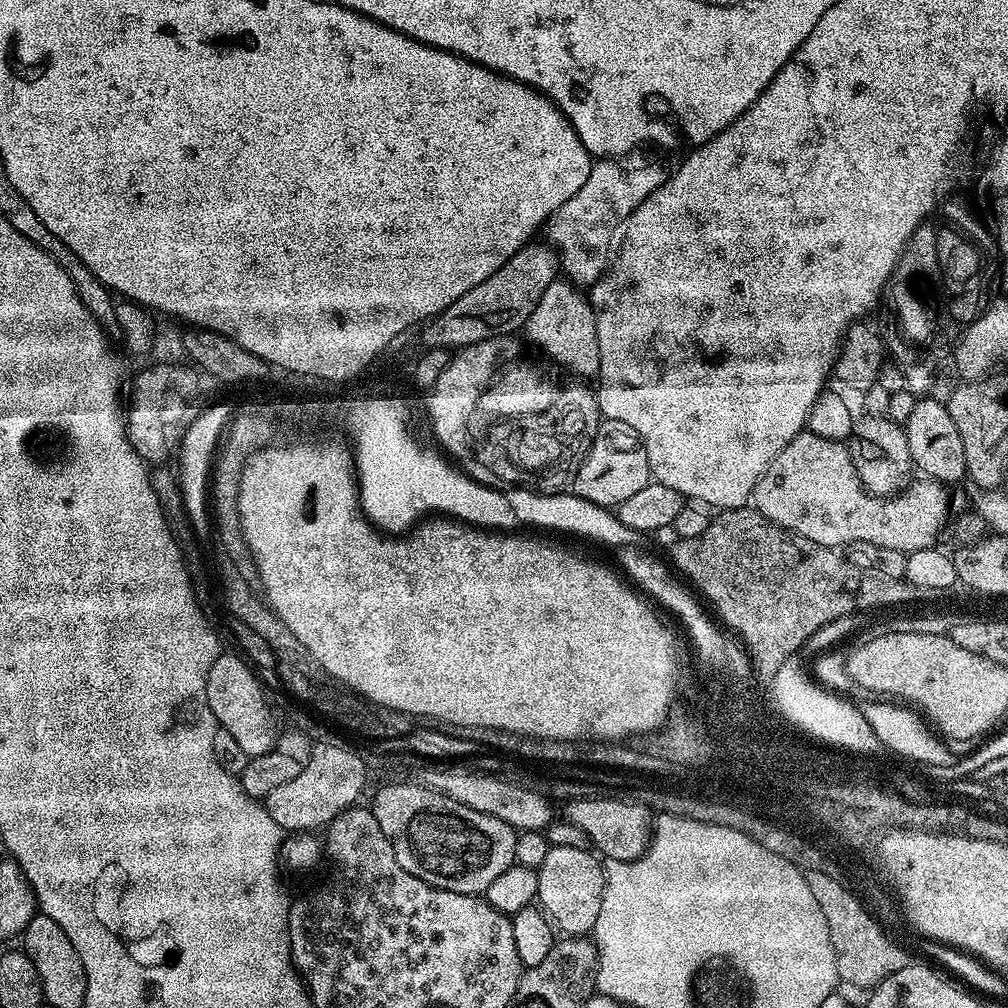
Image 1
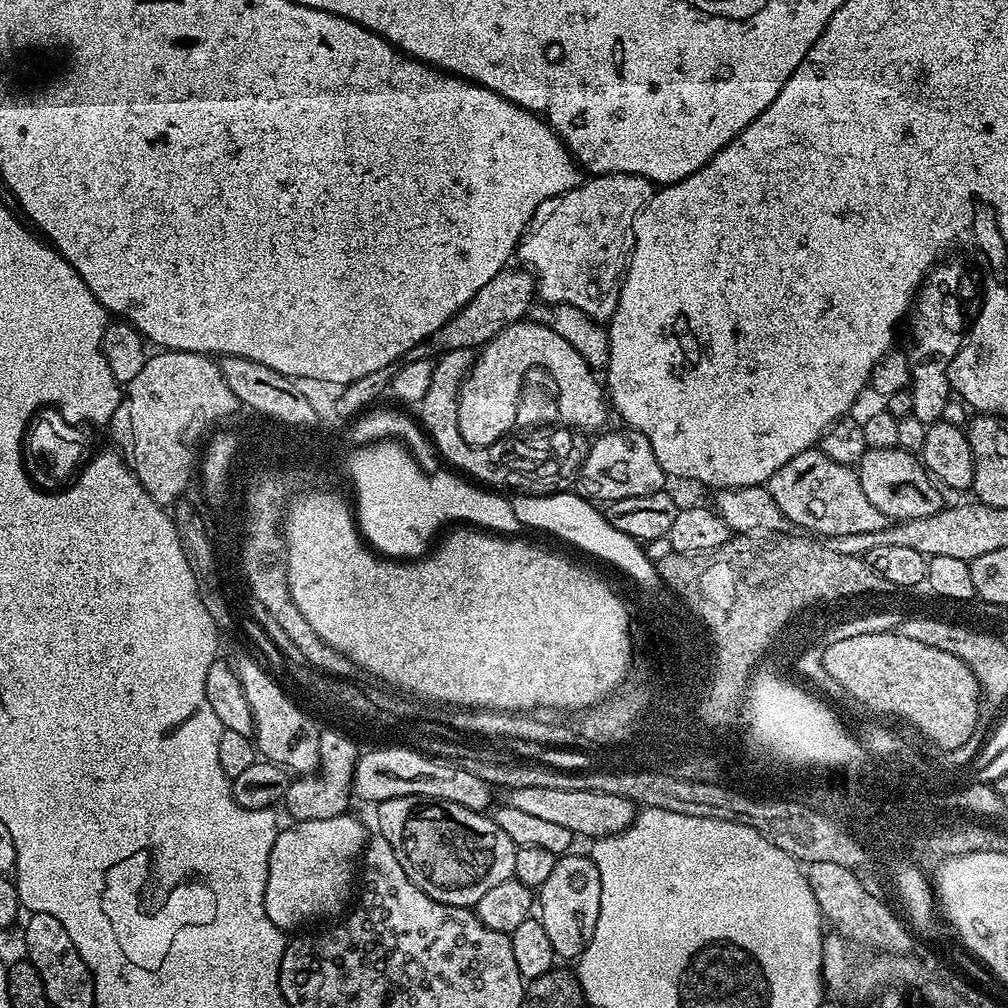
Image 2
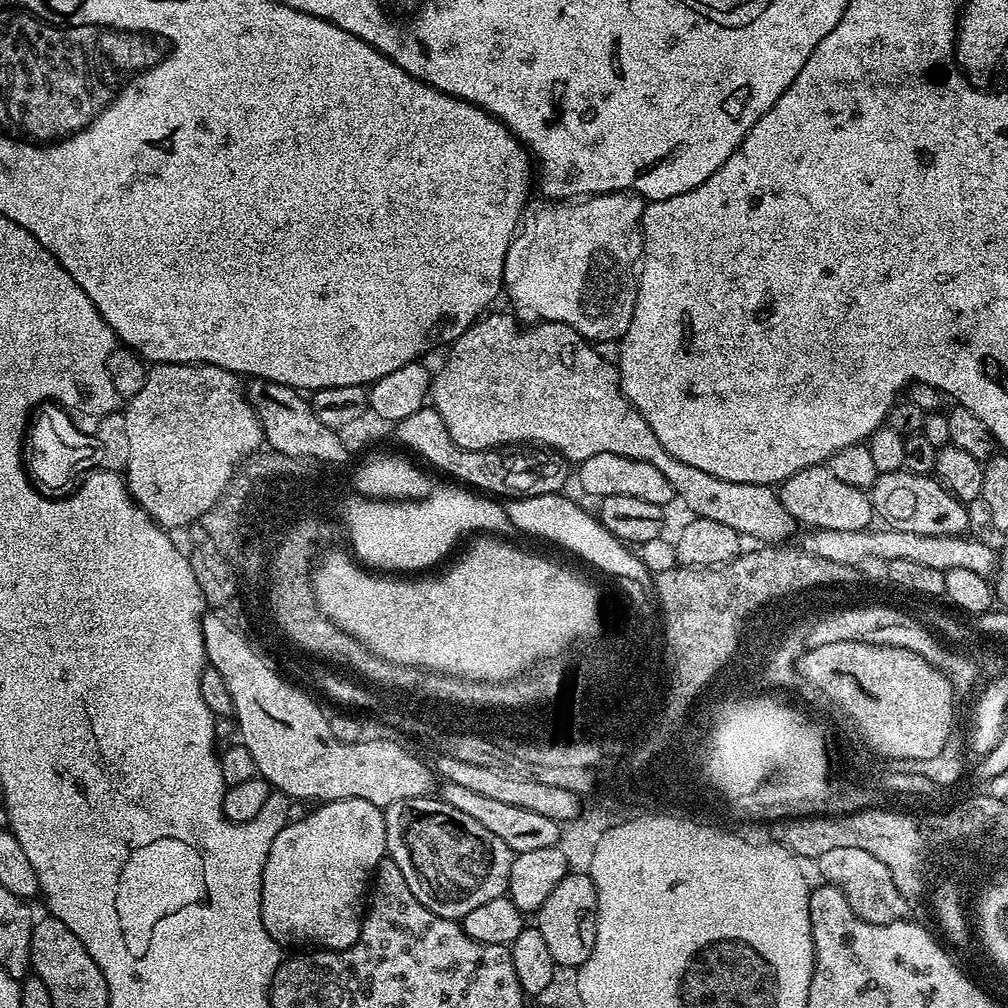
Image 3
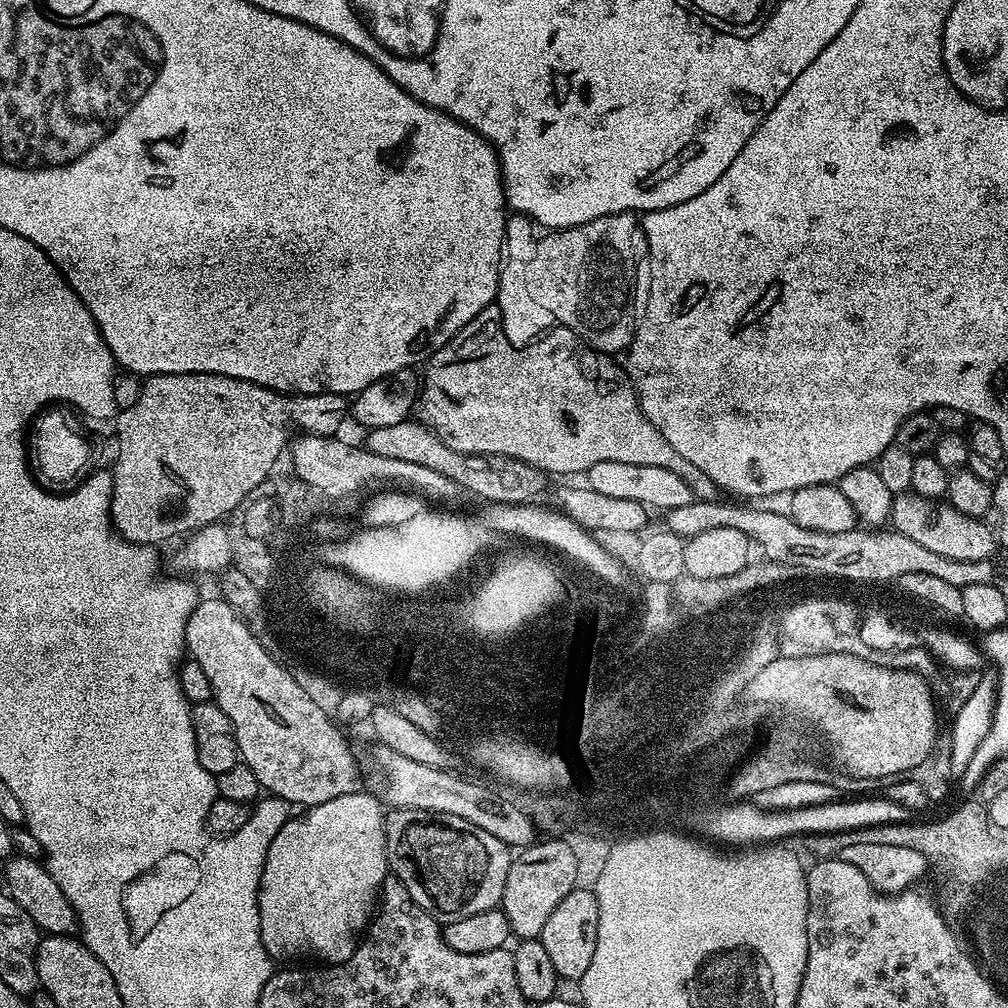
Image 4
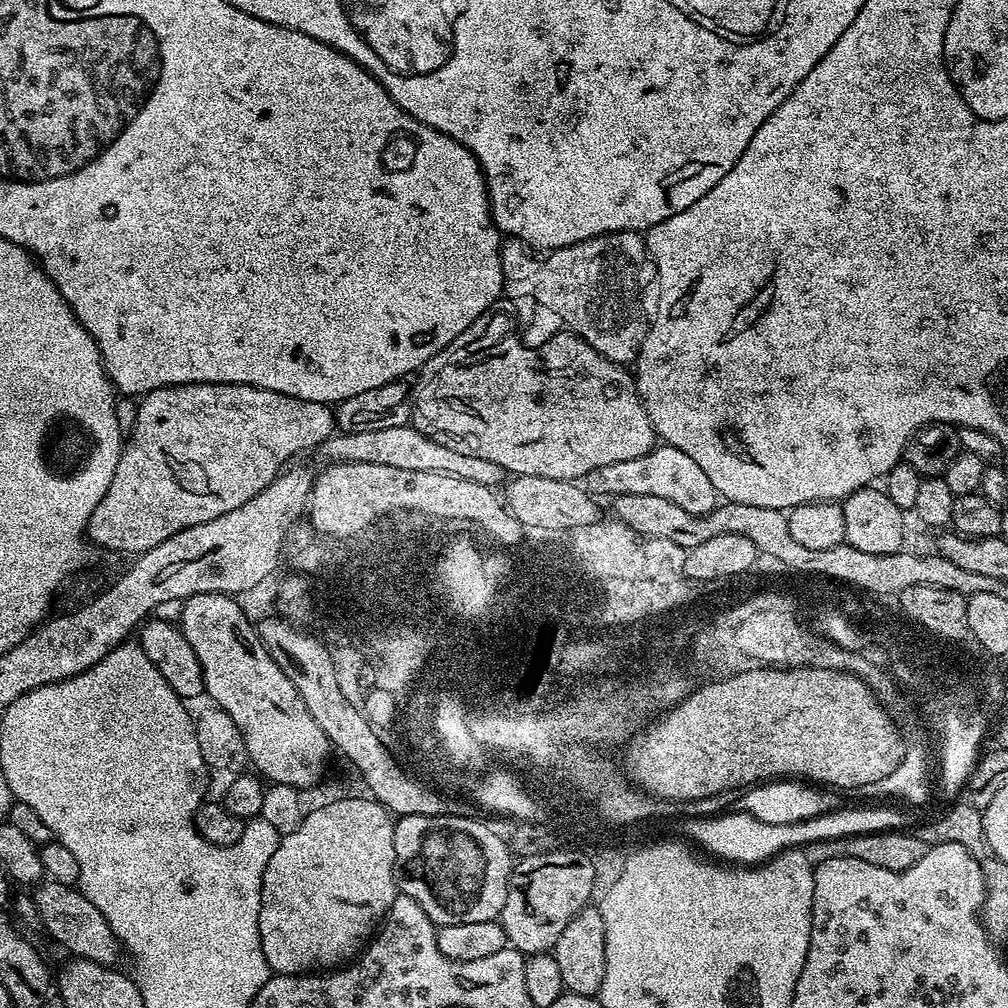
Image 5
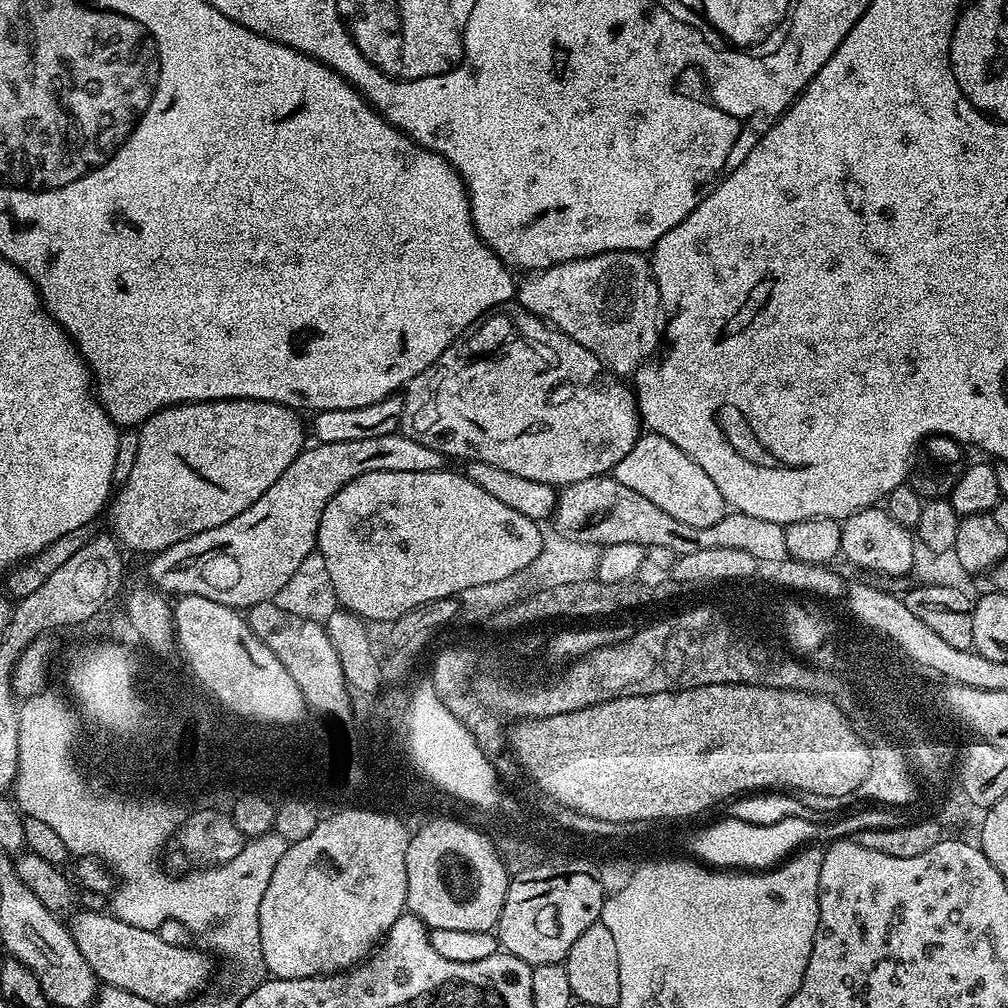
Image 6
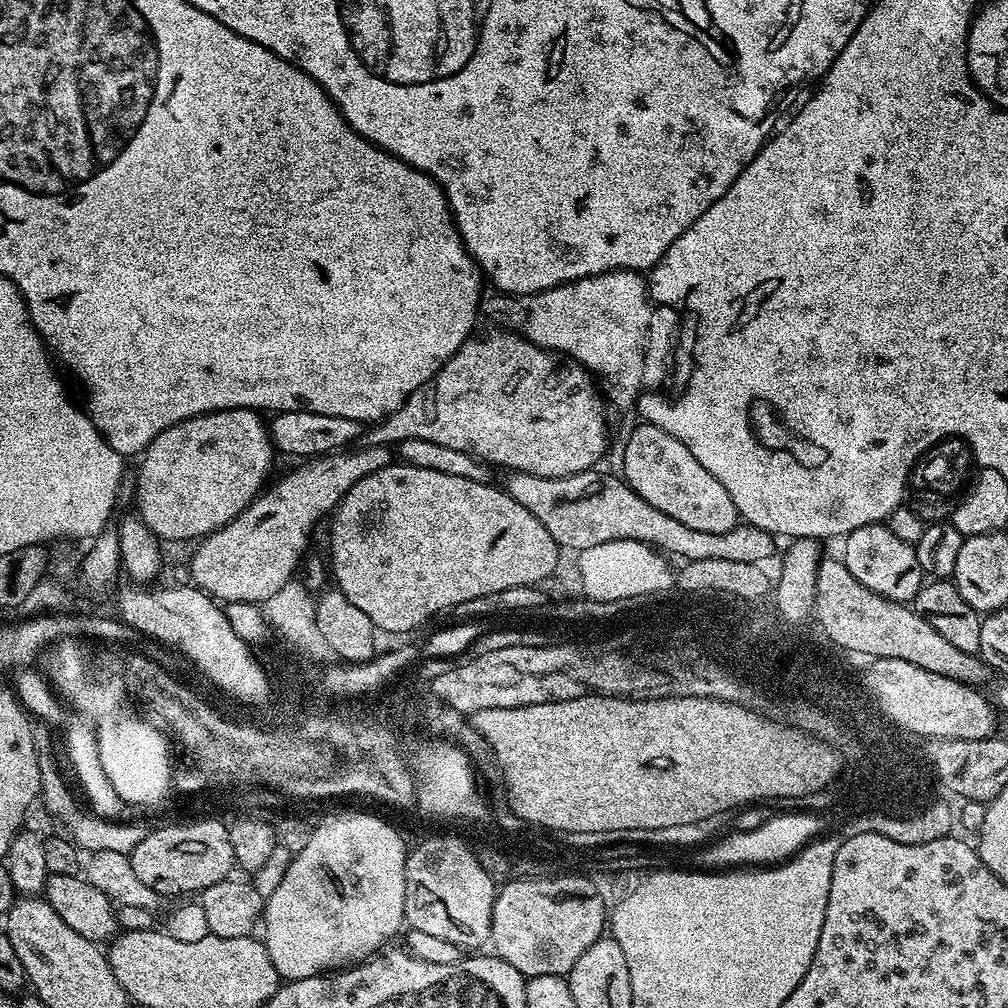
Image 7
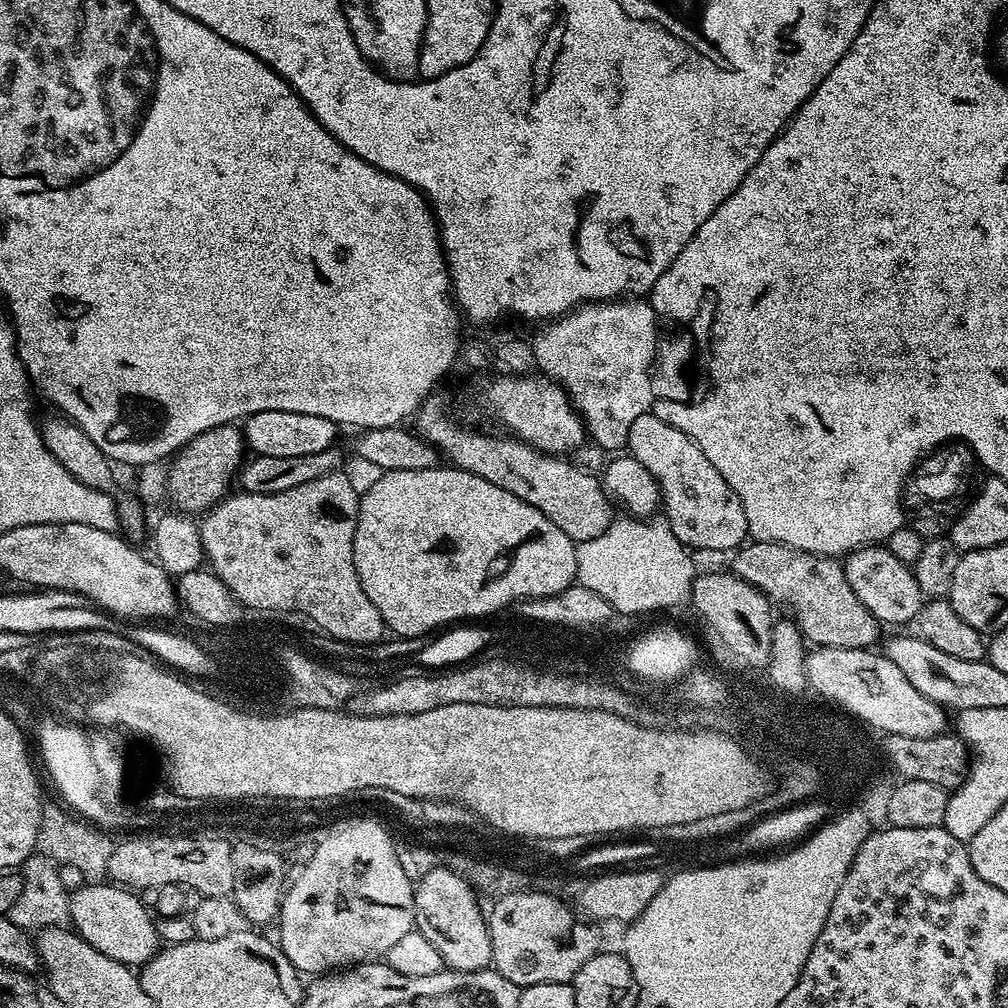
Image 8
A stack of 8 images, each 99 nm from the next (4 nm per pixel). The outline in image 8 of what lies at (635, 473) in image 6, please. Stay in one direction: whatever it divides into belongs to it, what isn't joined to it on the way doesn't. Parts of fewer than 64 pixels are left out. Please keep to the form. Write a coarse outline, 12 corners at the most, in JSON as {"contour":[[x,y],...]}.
{"contour":[[650,410],[627,451],[685,548],[731,553],[746,510],[710,458]]}

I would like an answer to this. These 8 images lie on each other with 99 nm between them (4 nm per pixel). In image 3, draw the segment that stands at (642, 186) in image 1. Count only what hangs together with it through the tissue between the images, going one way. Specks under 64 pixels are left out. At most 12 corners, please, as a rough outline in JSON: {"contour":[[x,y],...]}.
{"contour":[[644,197],[525,207],[506,296],[589,342],[634,318]]}

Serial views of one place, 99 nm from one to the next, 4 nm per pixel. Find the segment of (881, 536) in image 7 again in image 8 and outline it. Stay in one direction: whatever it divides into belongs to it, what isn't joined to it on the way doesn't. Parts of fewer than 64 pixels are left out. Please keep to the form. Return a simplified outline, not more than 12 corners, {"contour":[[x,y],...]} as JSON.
{"contour":[[886,546],[843,557],[850,590],[881,625],[913,623],[926,598]]}

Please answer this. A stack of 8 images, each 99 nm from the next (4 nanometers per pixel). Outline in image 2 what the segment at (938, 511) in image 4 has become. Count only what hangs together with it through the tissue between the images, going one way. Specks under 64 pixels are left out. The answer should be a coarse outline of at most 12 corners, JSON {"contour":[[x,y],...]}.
{"contour":[[869,448],[862,494],[889,521],[945,507],[913,453]]}

